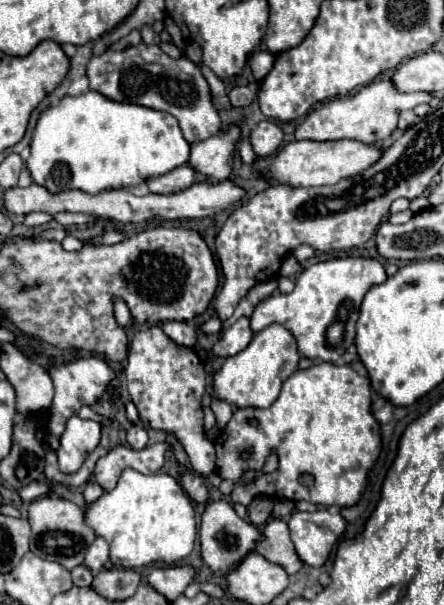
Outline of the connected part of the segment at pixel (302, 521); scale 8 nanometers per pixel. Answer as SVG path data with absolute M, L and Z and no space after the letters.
M317 509L315 513L295 511L287 521L291 541L299 559L311 567L321 567L339 537L345 533L345 519L339 513Z

